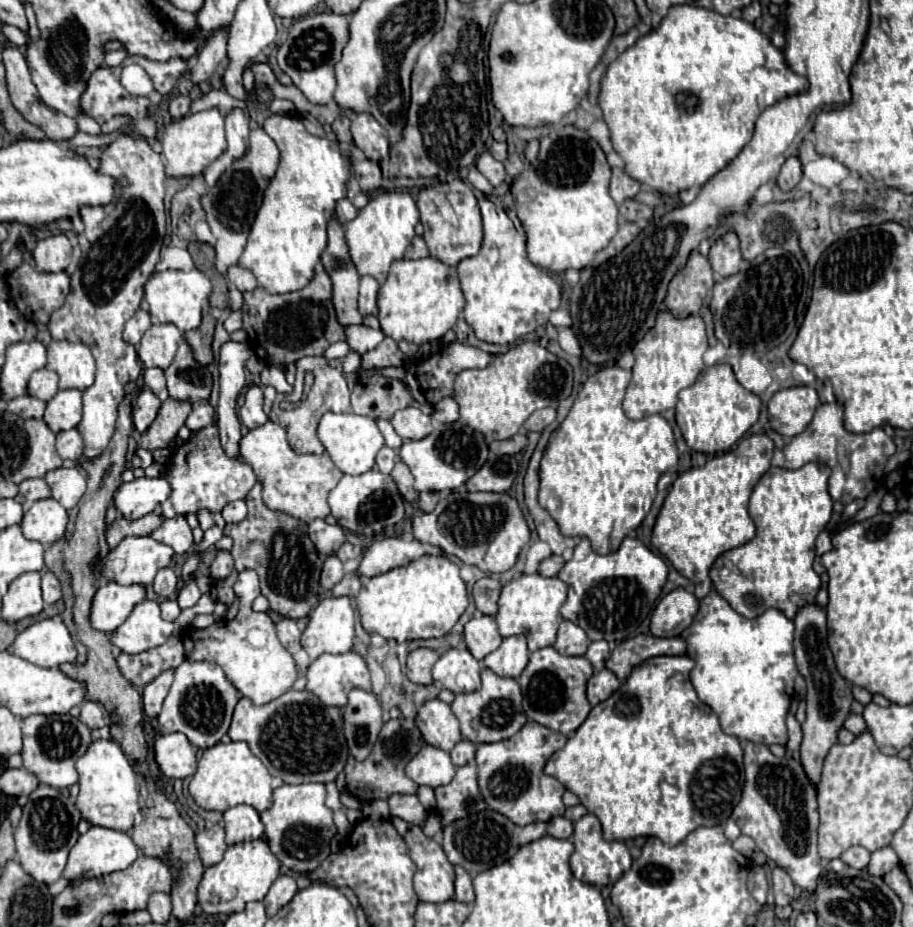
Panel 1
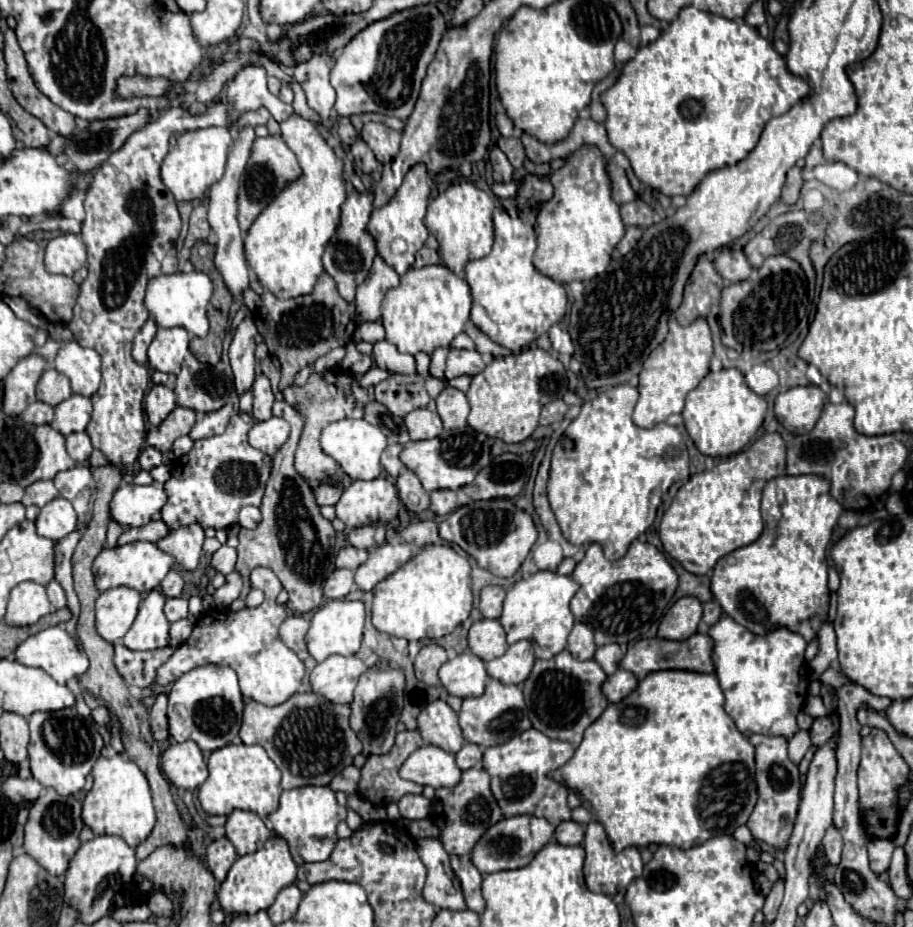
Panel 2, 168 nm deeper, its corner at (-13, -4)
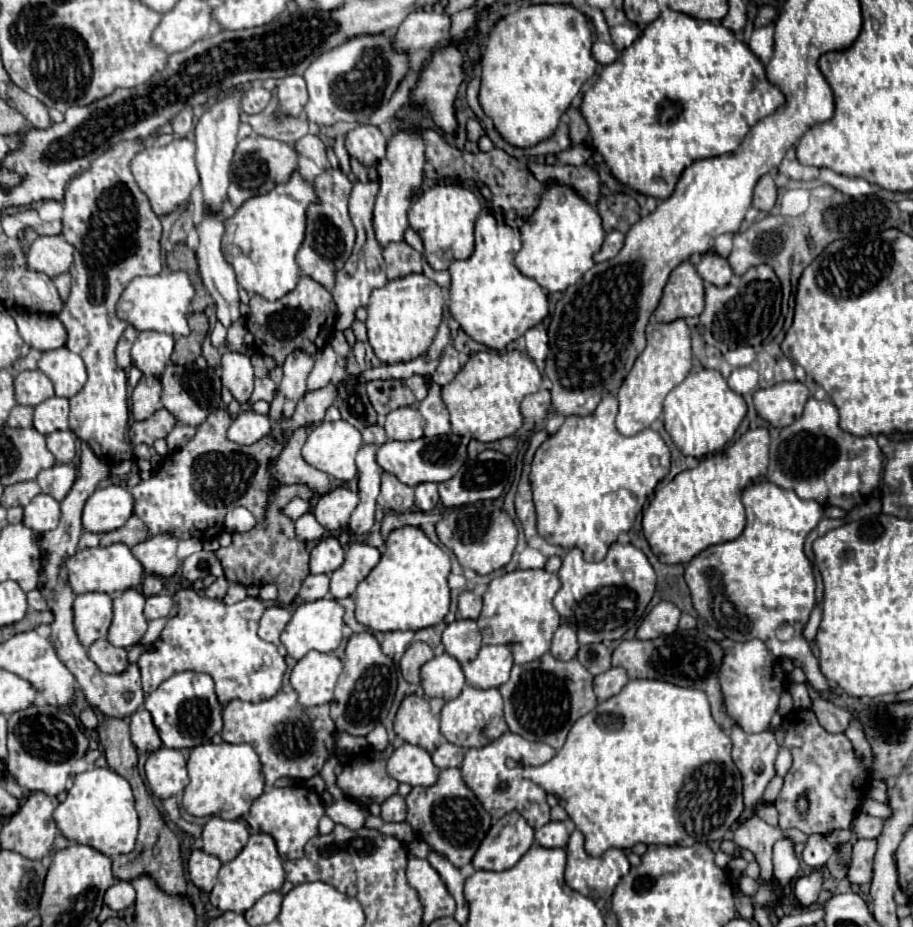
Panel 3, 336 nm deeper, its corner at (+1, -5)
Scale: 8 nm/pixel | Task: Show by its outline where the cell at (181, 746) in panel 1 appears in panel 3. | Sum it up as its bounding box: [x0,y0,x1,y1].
[144,746,188,798]

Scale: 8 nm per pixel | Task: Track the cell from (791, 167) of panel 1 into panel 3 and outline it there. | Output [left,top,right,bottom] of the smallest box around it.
[754,172,778,212]

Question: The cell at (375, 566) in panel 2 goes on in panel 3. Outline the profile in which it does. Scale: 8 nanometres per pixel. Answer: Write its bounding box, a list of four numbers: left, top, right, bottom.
[330,542,382,598]

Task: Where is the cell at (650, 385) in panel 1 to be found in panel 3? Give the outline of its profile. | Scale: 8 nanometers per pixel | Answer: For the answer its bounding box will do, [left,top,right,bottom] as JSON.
[616,320,692,436]

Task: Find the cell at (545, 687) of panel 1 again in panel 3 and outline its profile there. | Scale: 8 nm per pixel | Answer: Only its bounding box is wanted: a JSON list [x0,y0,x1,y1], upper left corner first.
[500,654,596,750]

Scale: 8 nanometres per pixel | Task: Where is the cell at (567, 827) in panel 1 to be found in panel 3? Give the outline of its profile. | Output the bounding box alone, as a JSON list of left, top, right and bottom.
[536,820,568,848]

